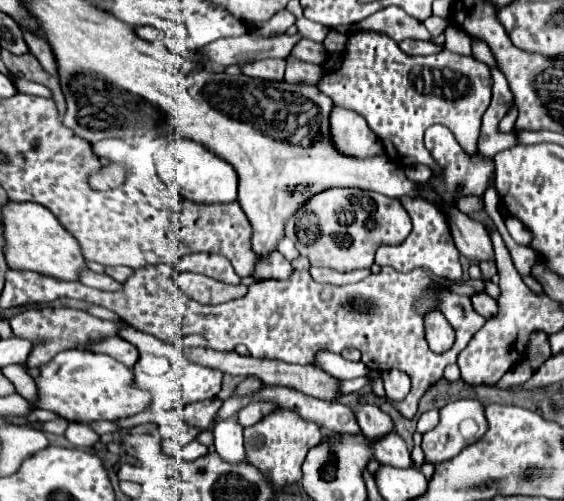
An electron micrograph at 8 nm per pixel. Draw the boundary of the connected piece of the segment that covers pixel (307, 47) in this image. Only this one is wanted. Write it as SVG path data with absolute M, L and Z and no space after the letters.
M303 38L301 44L297 44L297 48L293 48L291 54L297 56L299 60L305 60L305 62L311 62L311 64L323 64L327 60L325 46L321 42L313 42L313 40L307 40L307 38Z

